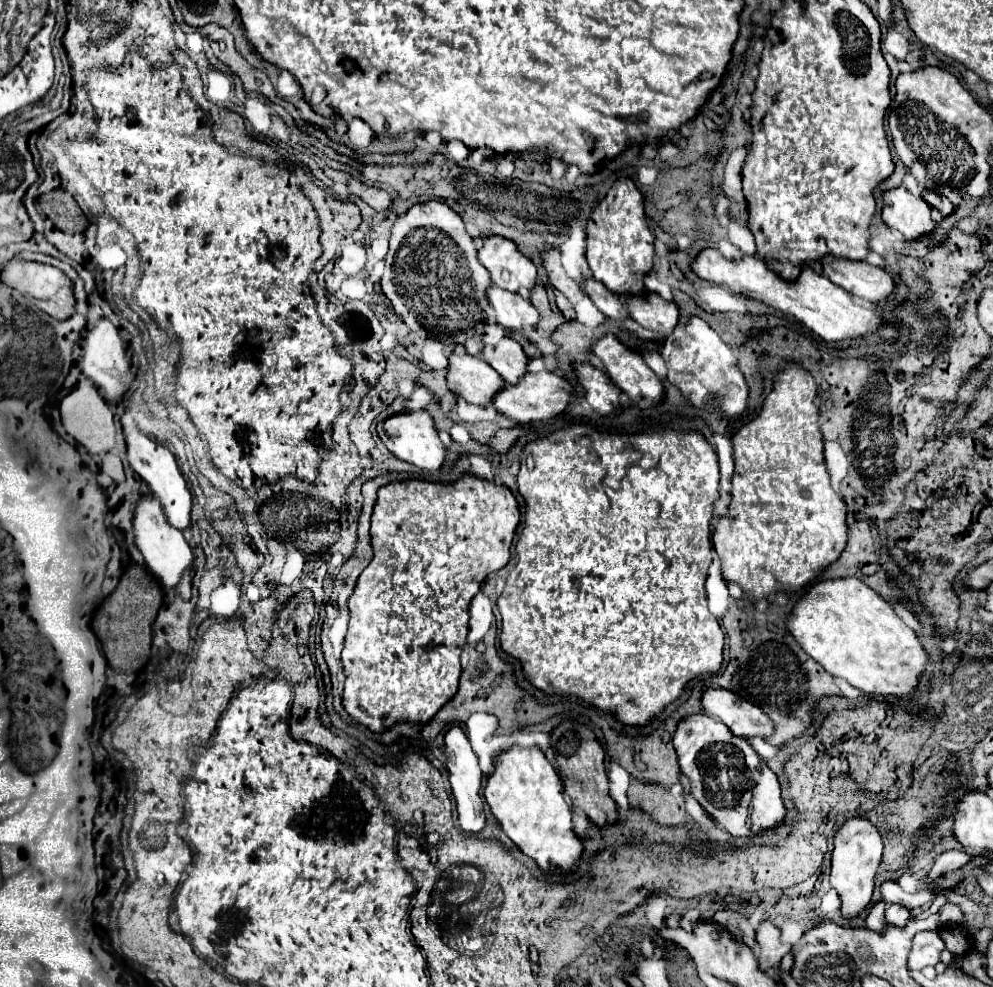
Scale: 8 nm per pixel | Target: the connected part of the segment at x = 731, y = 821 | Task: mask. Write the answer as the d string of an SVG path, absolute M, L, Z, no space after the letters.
M690 715L680 721L676 729L674 749L678 753L680 771L690 781L692 797L730 835L752 837L782 823L786 805L776 773L772 771L770 775L766 763L752 745L746 739L732 735L724 723L714 721L708 715Z

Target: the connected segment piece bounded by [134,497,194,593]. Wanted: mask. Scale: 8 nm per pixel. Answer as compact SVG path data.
M140 497L138 499L136 509L134 509L134 529L136 529L136 545L144 555L148 573L160 583L164 593L172 591L194 561L192 547L188 545L184 533L166 523L160 501L156 497Z

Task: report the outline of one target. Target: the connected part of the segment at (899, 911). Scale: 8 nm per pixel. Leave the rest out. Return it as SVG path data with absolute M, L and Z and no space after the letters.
M886 905L886 921L894 923L894 927L904 927L910 919L910 911L902 905Z

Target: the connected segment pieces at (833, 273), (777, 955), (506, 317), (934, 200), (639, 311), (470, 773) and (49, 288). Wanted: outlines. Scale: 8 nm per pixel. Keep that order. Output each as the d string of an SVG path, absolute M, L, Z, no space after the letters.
M826 257L822 261L822 273L848 293L862 297L870 303L880 303L896 289L894 277L868 263L852 263L848 259Z
M768 921L758 925L756 943L760 947L760 969L764 971L770 971L774 965L778 965L782 957L790 951L790 945L782 943L780 939L780 929Z
M496 285L488 289L488 301L496 311L496 323L506 331L522 331L524 327L536 327L540 315L530 301L518 293L508 293Z
M924 191L924 199L934 207L934 209L938 209L940 213L942 213L942 217L948 217L948 215L952 215L956 209L954 209L954 205L950 203L950 199L946 199L946 197L942 197L942 195L936 195L934 191Z
M648 293L644 297L626 297L626 307L630 317L640 323L642 327L656 331L664 337L668 337L680 319L678 307L674 301L664 301L656 293Z
M452 727L446 731L444 735L444 741L446 741L446 769L450 773L450 783L452 783L452 795L456 799L456 811L458 811L458 821L460 821L460 827L462 831L466 833L472 833L472 835L478 835L484 825L486 825L486 815L484 815L484 807L482 807L482 771L480 771L480 765L478 765L478 757L476 753L472 751L472 745L466 737L466 733L460 729L460 727Z
M10 261L4 271L2 271L2 281L18 289L30 299L40 299L38 303L46 309L46 313L54 319L70 319L76 309L76 299L74 299L74 283L66 273L52 265L42 265L42 263L32 263L32 261Z

